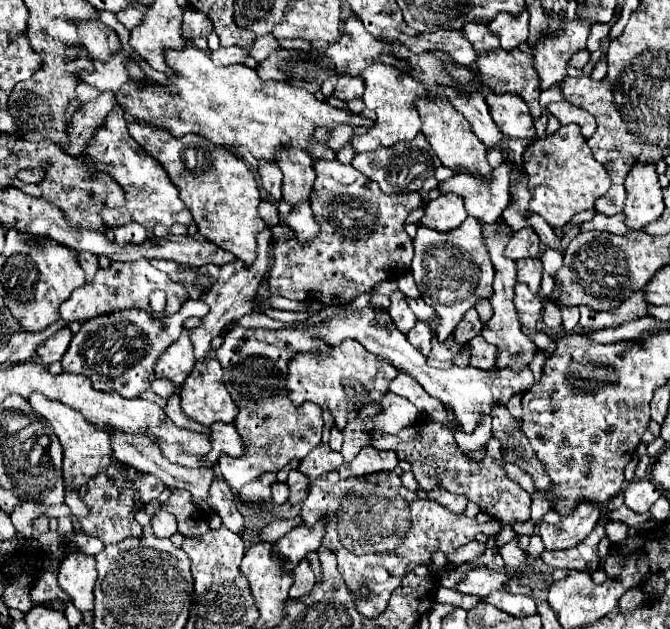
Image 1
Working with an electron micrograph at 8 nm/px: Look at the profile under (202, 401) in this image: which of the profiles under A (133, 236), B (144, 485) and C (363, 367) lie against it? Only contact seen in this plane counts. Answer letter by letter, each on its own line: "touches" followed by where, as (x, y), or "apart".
A: apart
B: apart
C: apart

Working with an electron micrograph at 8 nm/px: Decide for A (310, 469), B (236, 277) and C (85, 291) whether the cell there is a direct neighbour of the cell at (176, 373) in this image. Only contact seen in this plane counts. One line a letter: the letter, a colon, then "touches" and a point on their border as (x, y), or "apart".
A: apart
B: touches (192, 346)
C: apart

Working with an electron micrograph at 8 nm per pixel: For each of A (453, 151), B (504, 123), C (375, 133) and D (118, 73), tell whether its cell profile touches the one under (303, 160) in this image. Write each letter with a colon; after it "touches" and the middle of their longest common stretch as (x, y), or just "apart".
A: apart
B: apart
C: apart
D: touches (298, 145)

